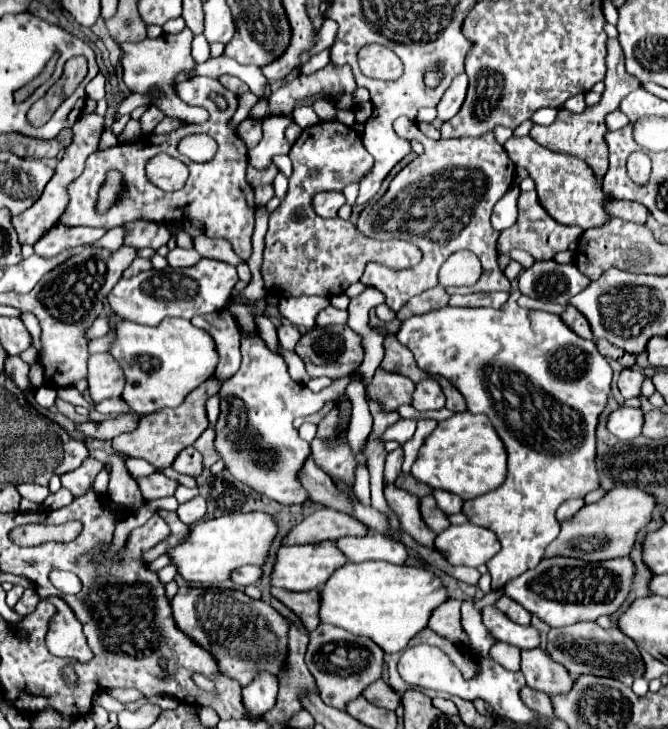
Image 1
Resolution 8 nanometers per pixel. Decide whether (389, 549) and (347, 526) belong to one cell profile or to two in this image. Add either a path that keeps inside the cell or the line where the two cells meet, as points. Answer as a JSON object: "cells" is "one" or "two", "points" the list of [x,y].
{"cells":"two","points":[[335,543],[340,538],[362,537],[366,536],[366,534],[369,534],[371,532]]}

